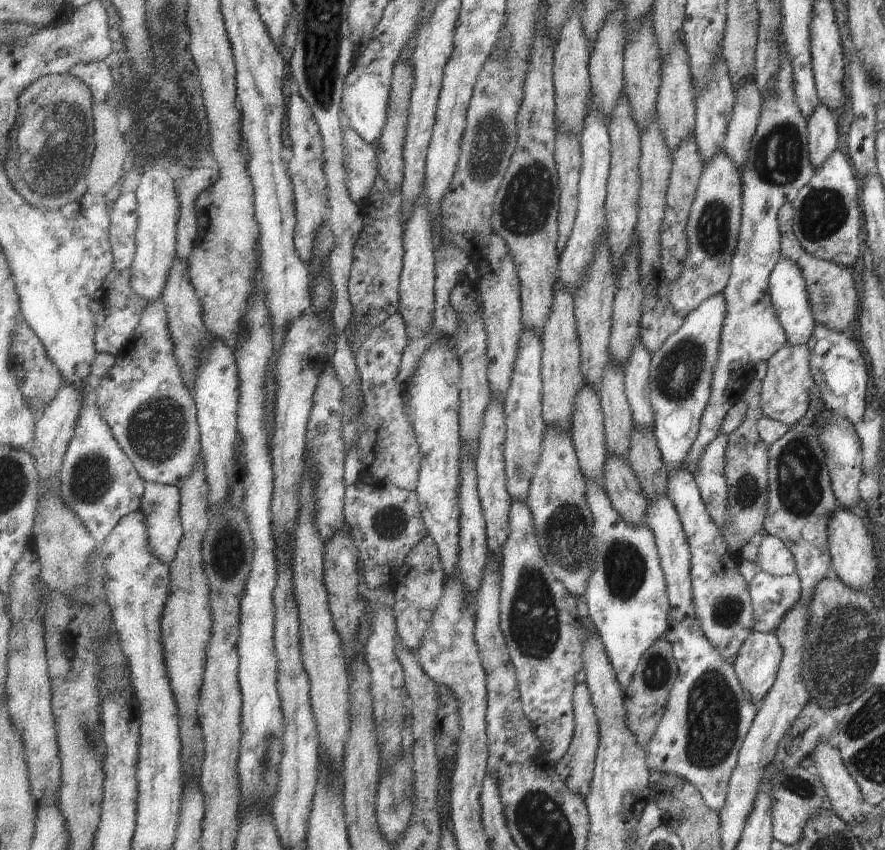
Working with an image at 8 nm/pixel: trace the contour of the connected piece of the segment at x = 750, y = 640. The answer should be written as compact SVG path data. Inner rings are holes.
M750 632L738 650L737 656L732 659L732 664L734 673L737 675L738 681L749 697L751 704L757 706L767 694L774 683L779 662L781 662L781 648L779 648L779 643L773 633Z

